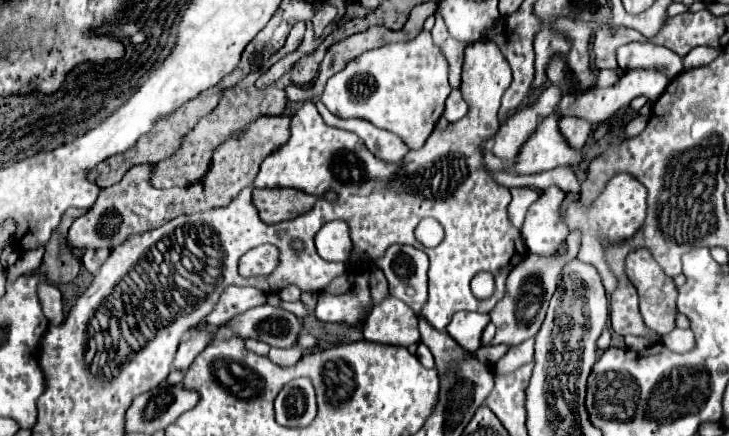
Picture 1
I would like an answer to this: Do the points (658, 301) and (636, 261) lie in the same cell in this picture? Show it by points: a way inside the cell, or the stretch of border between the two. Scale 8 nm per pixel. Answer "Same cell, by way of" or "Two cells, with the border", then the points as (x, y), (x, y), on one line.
Same cell, by way of (646, 294)

